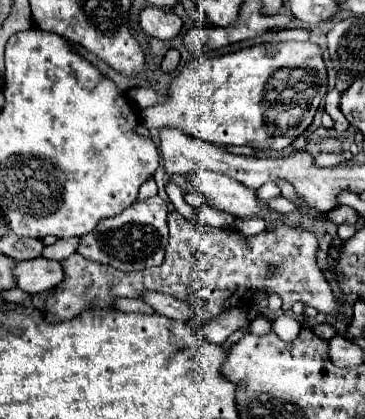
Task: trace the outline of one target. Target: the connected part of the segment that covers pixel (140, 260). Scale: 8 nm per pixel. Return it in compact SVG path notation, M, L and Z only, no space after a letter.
M157 195L145 201L135 201L131 207L123 209L123 213L99 221L99 225L91 233L85 233L77 245L77 253L81 253L89 261L111 265L121 271L139 271L161 265L169 239L167 211L167 203Z

